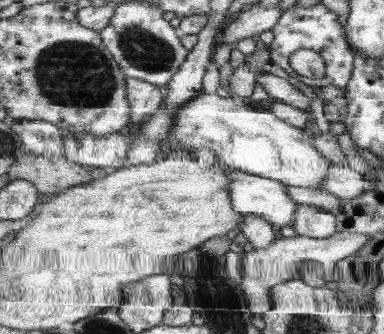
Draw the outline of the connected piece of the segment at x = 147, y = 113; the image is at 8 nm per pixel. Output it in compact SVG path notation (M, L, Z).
M126 77L127 97L131 108L131 120L144 124L164 104L162 90L155 84L137 78Z

